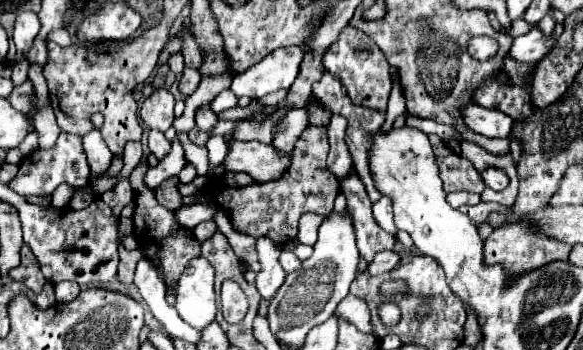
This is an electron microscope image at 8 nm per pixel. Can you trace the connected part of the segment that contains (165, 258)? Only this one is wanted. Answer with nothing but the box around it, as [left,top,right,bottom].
[130,161,200,289]

